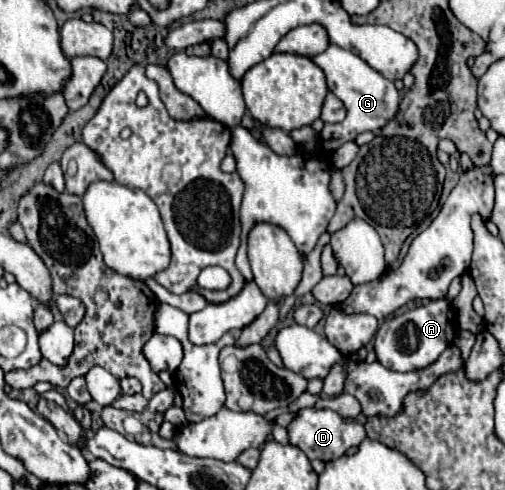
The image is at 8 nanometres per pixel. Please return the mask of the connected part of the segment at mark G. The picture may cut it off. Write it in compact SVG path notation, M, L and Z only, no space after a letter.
M328 45L328 49L320 55L314 57L314 63L326 73L328 89L344 103L346 107L346 119L336 125L324 125L320 137L322 137L322 149L332 153L336 151L342 143L354 141L356 135L364 131L378 131L382 129L388 121L396 117L398 105L400 105L400 93L394 87L392 81L384 79L376 69L368 67L364 59L360 59L356 53L340 49L336 45Z

